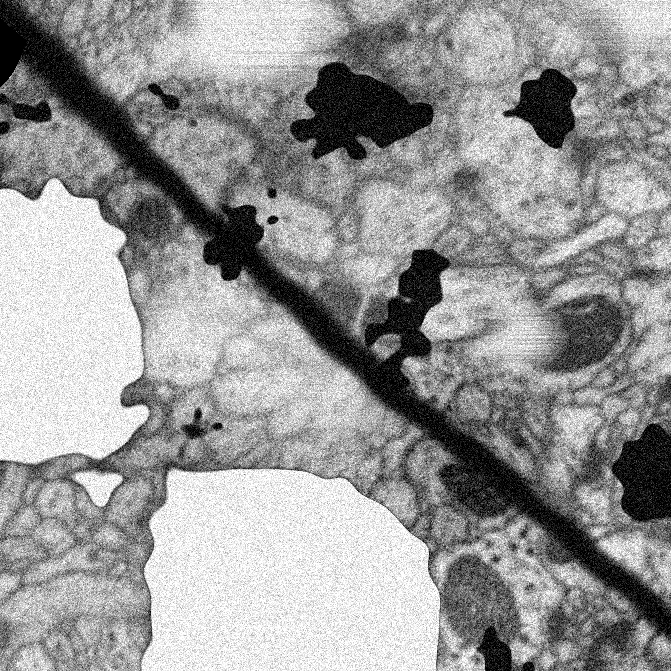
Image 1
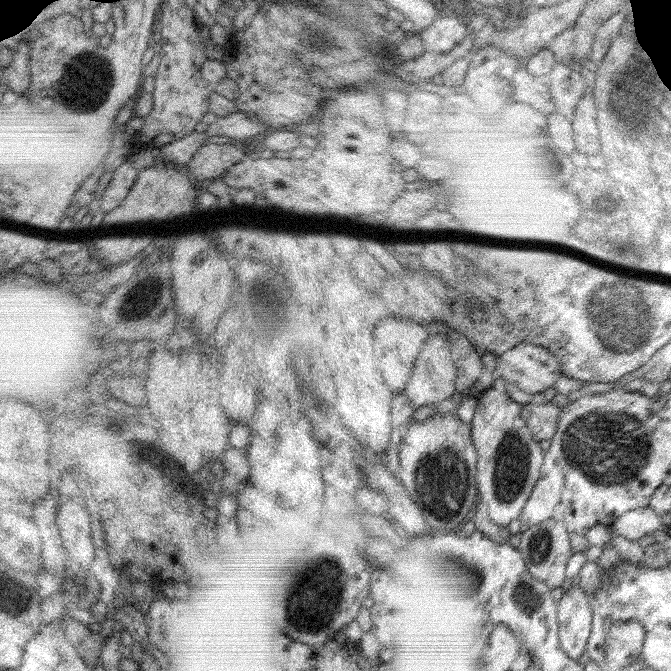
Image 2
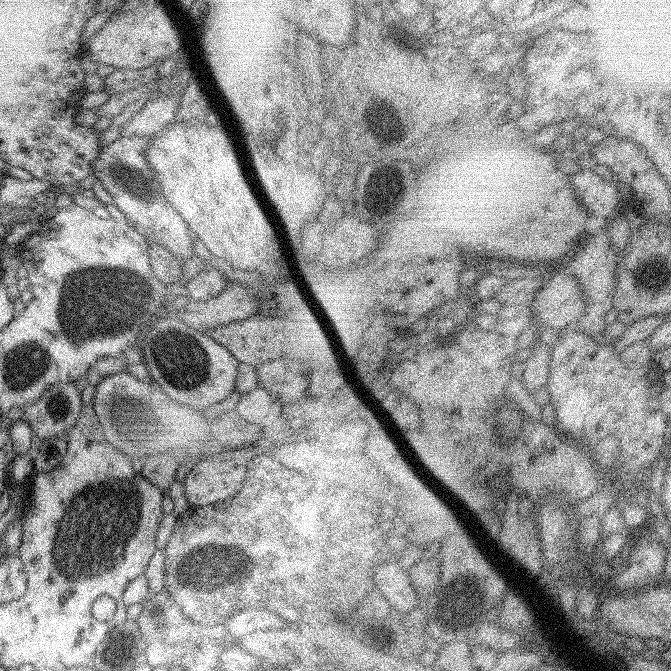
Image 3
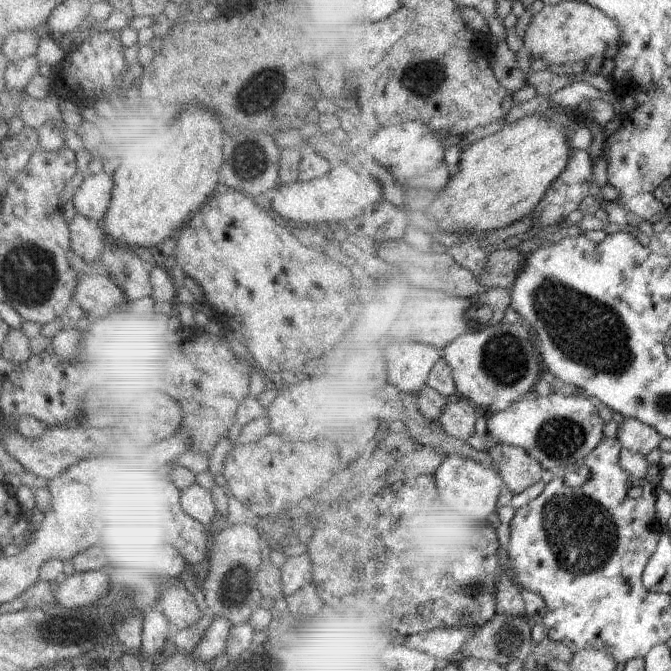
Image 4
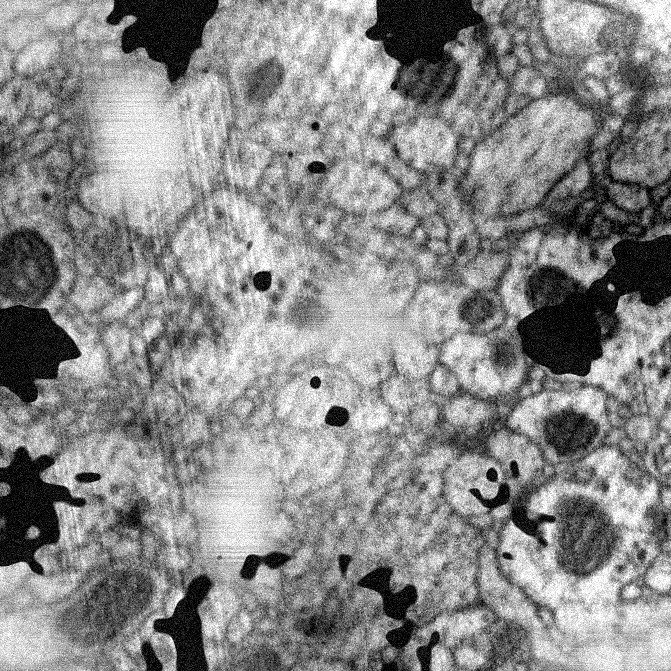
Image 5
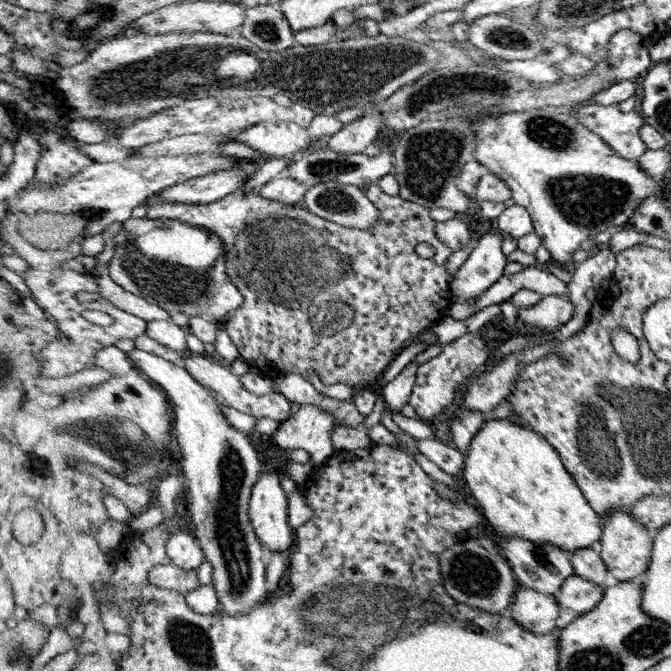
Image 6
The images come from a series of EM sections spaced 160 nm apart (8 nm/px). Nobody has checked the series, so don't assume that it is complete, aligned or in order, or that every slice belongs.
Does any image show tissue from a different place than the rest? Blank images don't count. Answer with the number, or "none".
6

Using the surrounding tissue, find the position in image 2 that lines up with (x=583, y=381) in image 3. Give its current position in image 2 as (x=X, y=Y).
(x=252, y=106)

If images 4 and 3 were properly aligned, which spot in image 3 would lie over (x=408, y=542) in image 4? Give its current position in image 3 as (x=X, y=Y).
(x=269, y=524)

